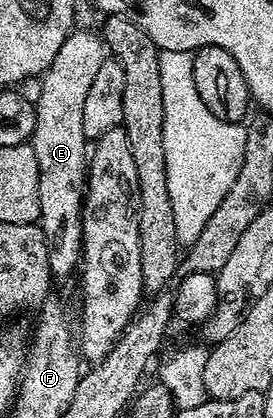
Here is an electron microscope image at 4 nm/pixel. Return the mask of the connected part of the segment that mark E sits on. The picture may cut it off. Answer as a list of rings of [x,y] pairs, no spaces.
[[[75,30],[70,33],[64,46],[56,50],[56,58],[52,58],[48,70],[40,77],[42,85],[38,88],[34,106],[36,126],[32,143],[36,150],[36,166],[40,170],[38,224],[46,235],[50,247],[50,275],[55,281],[66,280],[73,272],[75,275],[76,269],[82,262],[82,206],[88,183],[88,141],[84,134],[84,101],[88,99],[88,90],[106,59],[108,59],[108,49],[97,31]]]

